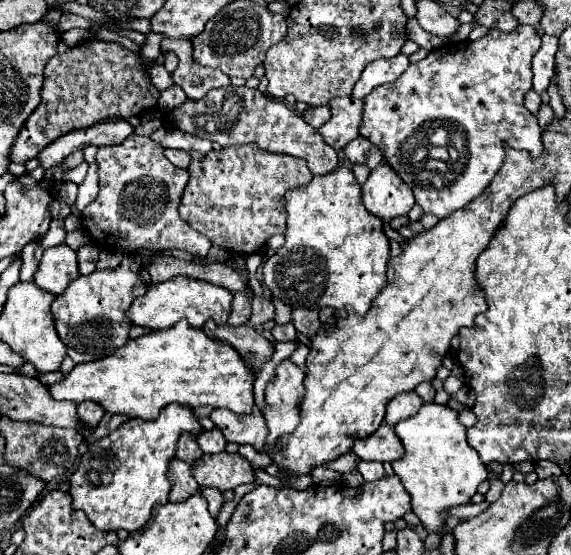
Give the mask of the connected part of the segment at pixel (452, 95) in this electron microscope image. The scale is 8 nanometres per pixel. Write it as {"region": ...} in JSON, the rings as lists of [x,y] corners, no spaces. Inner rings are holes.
{"region":[[[518,26],[512,32],[494,28],[476,42],[450,42],[442,50],[432,50],[422,62],[410,64],[396,82],[376,86],[364,98],[364,120],[360,122],[360,136],[382,152],[384,162],[394,168],[402,182],[414,192],[416,204],[422,206],[424,212],[444,218],[480,196],[502,166],[504,144],[512,146],[514,150],[528,150],[532,158],[542,154],[542,132],[538,128],[536,116],[532,116],[522,104],[524,94],[532,88],[532,56],[538,52],[538,48],[540,36],[532,26]],[[450,122],[458,128],[458,132],[464,134],[464,140],[460,152],[450,156],[446,162],[446,172],[442,172],[440,160],[432,160],[428,156],[430,144],[426,144],[426,140],[438,126]]]}

